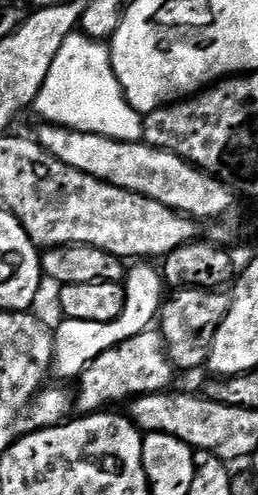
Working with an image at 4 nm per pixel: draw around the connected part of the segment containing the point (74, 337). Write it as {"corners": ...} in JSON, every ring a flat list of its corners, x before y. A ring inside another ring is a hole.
{"corners":[[135,264,125,274,125,308,117,320,105,324,93,324,75,322,71,318,63,318,59,327,54,327,53,337,55,347,53,348,53,360,51,367,54,377,78,379,80,374,101,356,101,352,109,352,117,344,137,336,141,332,152,329,156,325,160,309,165,301,165,283,163,275,158,269,155,270,151,264]]}

